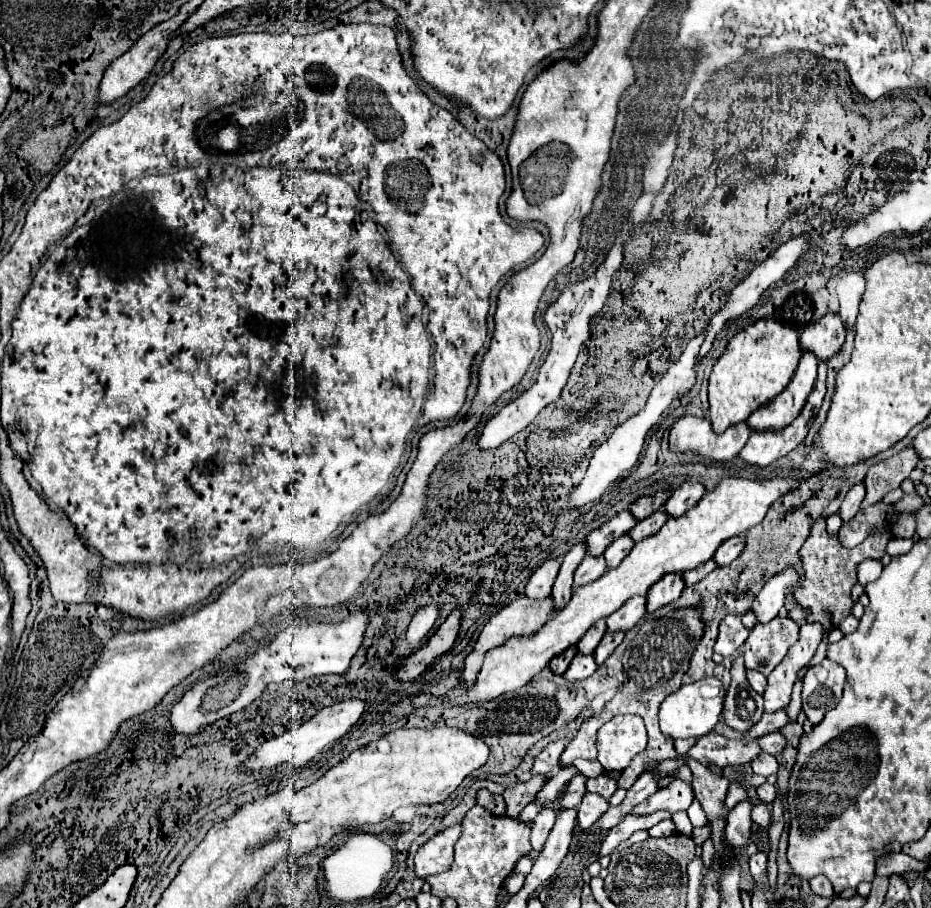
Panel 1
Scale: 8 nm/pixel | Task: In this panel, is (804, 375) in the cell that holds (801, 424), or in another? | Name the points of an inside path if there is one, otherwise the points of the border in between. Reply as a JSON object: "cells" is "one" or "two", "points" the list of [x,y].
{"cells":"two","points":[[752,430],[783,430],[784,427],[787,427],[796,419],[816,384],[819,361]]}

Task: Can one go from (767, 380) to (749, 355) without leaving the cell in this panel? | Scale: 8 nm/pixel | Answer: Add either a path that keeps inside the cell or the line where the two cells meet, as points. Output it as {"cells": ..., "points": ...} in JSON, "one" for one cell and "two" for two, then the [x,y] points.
{"cells":"one","points":[[754,371]]}

